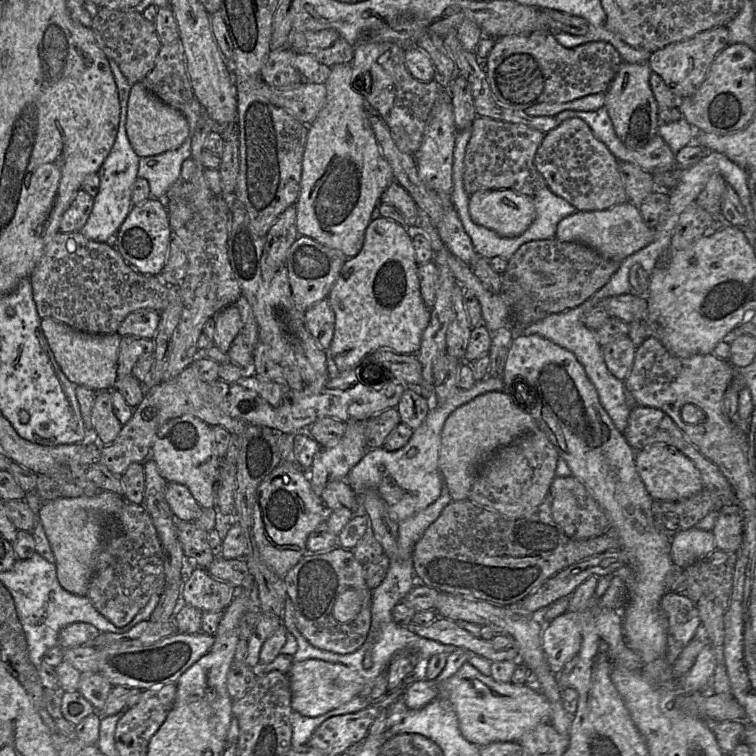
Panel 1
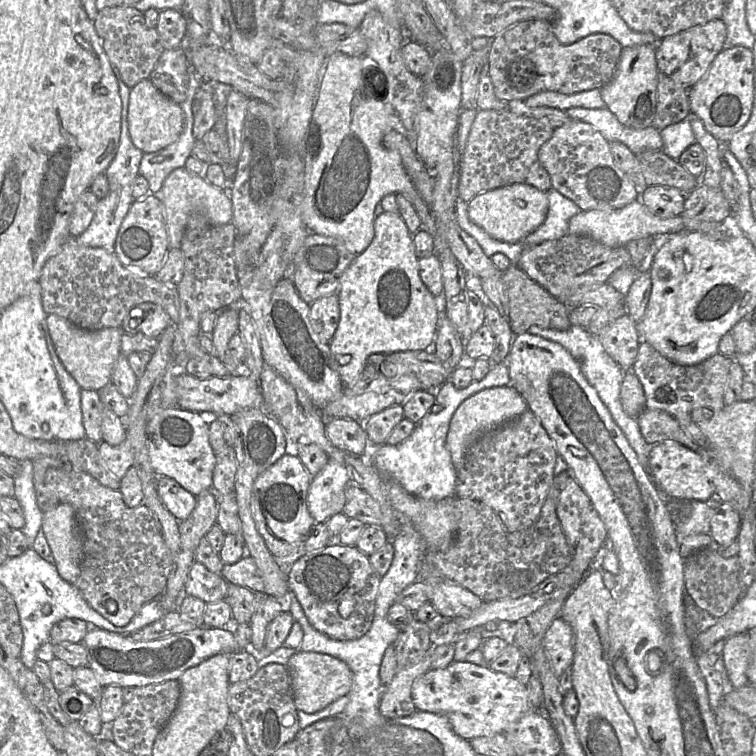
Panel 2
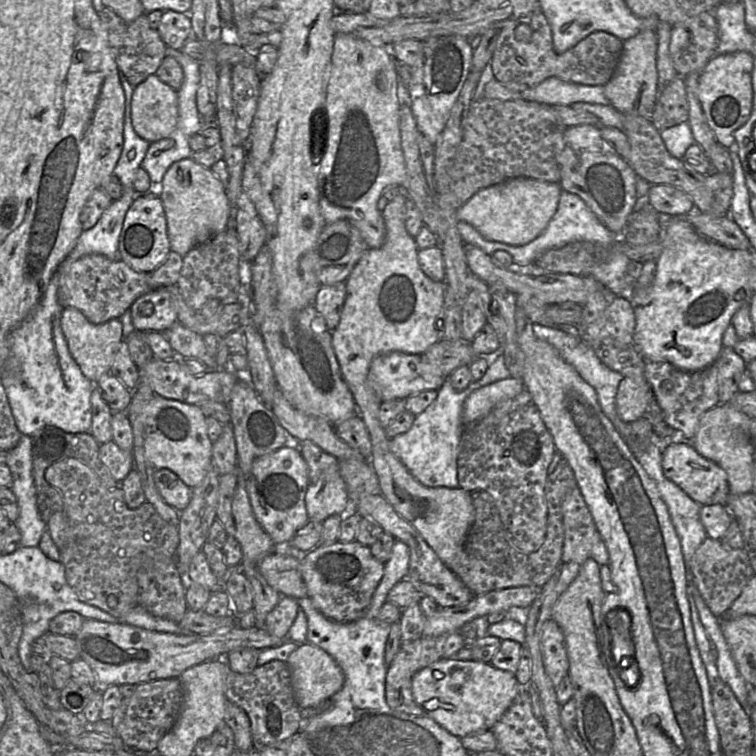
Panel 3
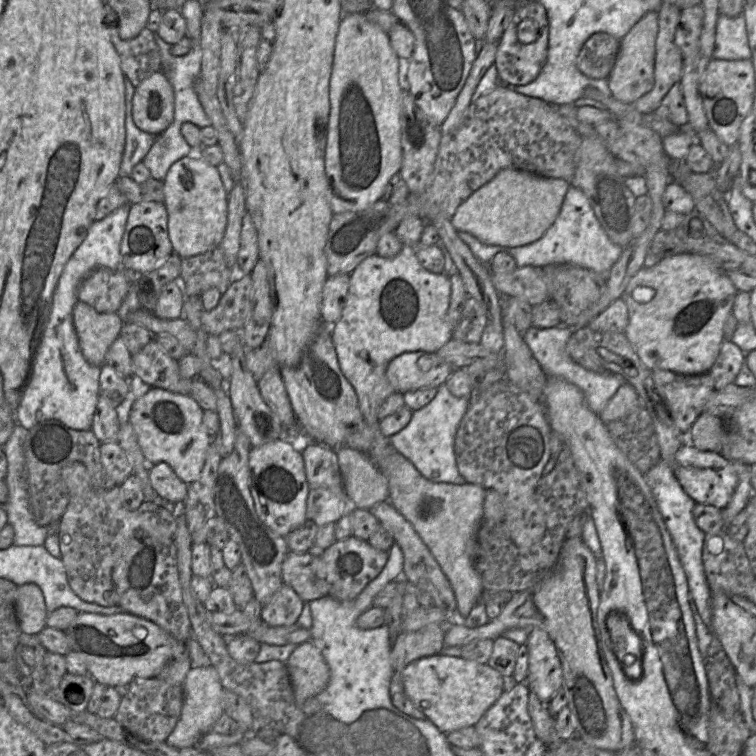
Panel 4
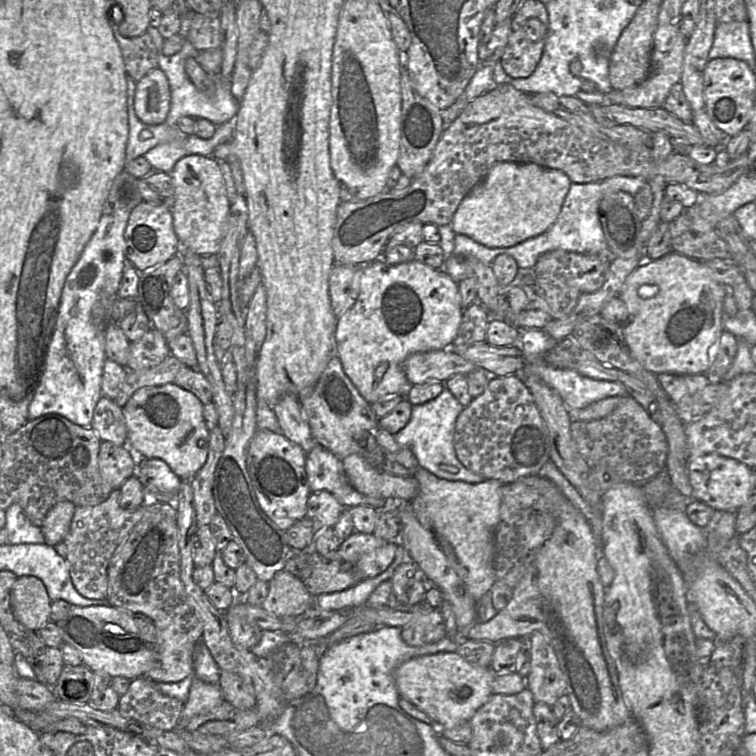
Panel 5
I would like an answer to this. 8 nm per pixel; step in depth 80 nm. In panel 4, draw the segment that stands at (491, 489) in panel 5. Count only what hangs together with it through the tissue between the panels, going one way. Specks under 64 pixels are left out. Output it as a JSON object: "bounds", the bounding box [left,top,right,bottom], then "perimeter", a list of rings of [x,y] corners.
{"bounds":[380,443,486,621],"perimeter":[[[390,443],[386,448],[386,467],[380,471],[388,480],[388,502],[406,518],[429,548],[454,590],[459,621],[464,619],[485,593],[474,565],[474,551],[486,489],[476,484],[431,482]]]}

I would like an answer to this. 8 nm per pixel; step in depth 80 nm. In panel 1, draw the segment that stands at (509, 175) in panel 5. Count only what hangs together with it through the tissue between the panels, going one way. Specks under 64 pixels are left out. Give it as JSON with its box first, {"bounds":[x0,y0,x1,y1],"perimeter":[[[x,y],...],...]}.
{"bounds":[470,189,535,237],"perimeter":[[[510,189],[481,190],[470,195],[472,220],[504,237],[523,234],[535,219],[532,196]]]}

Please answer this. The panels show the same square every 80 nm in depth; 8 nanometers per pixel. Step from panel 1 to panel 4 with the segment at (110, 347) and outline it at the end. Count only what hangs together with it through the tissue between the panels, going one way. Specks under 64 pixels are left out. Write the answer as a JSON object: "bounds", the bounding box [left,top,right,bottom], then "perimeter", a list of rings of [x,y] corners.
{"bounds":[73,301,123,367],"perimeter":[[[78,301],[73,308],[73,324],[80,350],[88,363],[101,367],[111,344],[120,336],[123,322],[115,313],[99,313]]]}

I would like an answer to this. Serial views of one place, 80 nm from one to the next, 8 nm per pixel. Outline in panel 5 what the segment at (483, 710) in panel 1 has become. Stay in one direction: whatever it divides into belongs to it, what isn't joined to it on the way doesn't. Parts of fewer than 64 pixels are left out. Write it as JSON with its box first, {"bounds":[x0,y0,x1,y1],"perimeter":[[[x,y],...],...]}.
{"bounds":[395,652,495,729],"perimeter":[[[439,652],[414,657],[401,664],[395,672],[400,697],[427,713],[438,728],[451,729],[469,721],[493,694],[495,673],[490,667],[472,664],[457,652]]]}

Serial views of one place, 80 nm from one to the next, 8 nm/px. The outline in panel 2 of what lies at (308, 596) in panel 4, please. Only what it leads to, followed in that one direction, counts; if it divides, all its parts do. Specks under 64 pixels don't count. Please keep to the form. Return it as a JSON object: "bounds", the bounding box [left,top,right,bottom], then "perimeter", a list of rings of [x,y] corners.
{"bounds":[220,555,264,593],"perimeter":[[[246,555],[235,564],[224,565],[220,575],[231,584],[249,588],[254,593],[264,592],[264,580],[254,559]]]}

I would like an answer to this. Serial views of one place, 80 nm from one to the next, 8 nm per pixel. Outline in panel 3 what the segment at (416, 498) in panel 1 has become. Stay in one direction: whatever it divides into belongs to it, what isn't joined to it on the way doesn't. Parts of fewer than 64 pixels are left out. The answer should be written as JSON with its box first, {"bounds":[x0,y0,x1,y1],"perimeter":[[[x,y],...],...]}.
{"bounds":[389,355,510,488],"perimeter":[[[503,355],[490,358],[489,367],[482,379],[470,383],[462,391],[455,390],[449,380],[437,390],[436,399],[421,414],[415,416],[411,428],[389,441],[390,451],[402,462],[411,475],[426,487],[458,488],[457,458],[462,434],[462,410],[465,400],[474,391],[510,378]]]}

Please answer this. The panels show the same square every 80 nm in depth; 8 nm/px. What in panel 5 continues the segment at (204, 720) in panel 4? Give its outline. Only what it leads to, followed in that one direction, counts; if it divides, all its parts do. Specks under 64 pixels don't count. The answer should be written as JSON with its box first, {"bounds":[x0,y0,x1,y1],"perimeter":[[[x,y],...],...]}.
{"bounds":[179,677,223,728],"perimeter":[[[194,677],[189,696],[184,702],[179,726],[186,728],[188,721],[196,715],[208,713],[223,701],[220,686],[205,683]]]}

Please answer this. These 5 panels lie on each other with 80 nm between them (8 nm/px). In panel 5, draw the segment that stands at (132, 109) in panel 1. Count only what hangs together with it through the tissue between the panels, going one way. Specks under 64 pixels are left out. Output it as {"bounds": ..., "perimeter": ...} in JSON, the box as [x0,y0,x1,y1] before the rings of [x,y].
{"bounds":[134,67,170,125],"perimeter":[[[157,67],[137,82],[134,96],[135,114],[148,125],[164,123],[170,109],[170,99],[168,79]]]}

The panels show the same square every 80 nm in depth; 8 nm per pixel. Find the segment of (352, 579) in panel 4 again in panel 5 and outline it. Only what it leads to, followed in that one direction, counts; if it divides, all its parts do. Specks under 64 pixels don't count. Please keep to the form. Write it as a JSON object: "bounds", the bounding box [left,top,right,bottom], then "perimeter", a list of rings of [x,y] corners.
{"bounds":[337,532,399,580],"perimeter":[[[354,532],[337,551],[344,560],[357,565],[365,580],[382,574],[393,562],[399,546],[399,541],[389,542],[374,534]]]}

